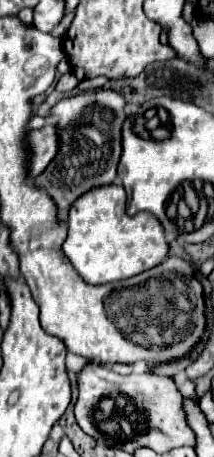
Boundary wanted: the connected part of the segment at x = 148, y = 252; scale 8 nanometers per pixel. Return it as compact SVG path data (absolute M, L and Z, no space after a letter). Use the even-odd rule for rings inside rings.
M121 184L101 186L83 194L69 210L65 256L87 284L107 284L137 276L167 258L169 244L163 226L149 212L127 216L127 194Z

